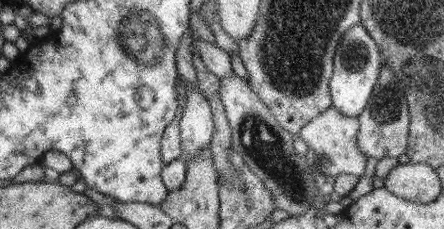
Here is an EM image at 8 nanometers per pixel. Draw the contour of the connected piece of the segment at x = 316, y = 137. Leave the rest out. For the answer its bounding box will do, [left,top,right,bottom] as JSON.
[297,107,367,177]

